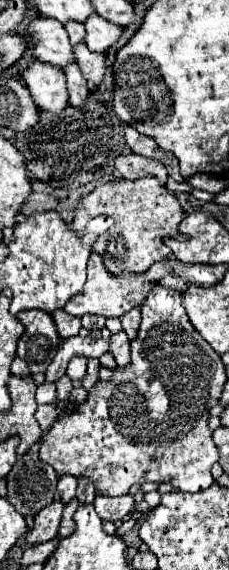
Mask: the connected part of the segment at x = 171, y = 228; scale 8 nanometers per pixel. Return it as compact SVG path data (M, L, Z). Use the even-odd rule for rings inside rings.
M145 176L137 180L113 180L107 182L93 192L89 192L77 206L75 218L71 222L71 230L83 232L87 222L99 214L107 214L115 220L115 224L97 238L93 250L103 256L105 266L119 274L123 270L141 274L149 270L149 266L157 260L169 258L171 250L163 244L163 238L173 238L179 234L179 222L185 218L185 212L173 192L157 182L157 178Z

